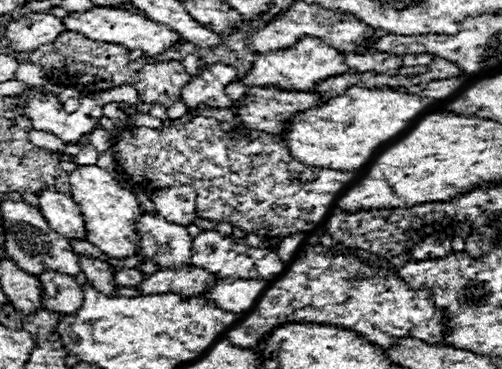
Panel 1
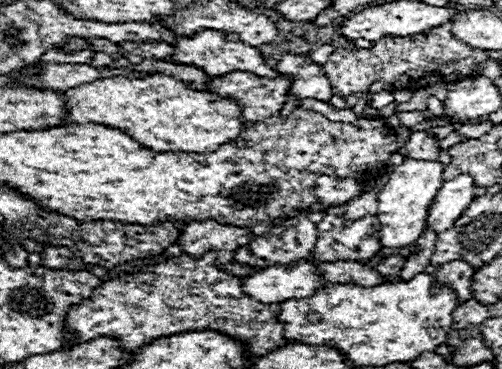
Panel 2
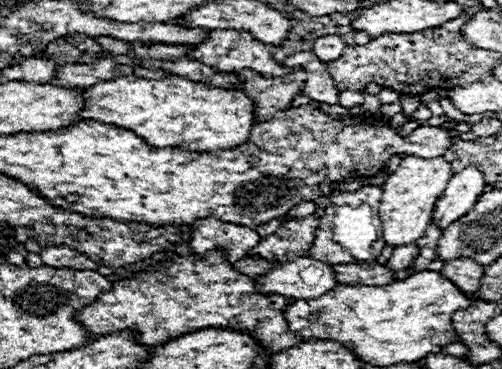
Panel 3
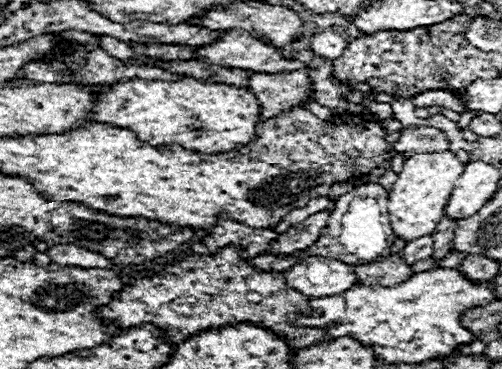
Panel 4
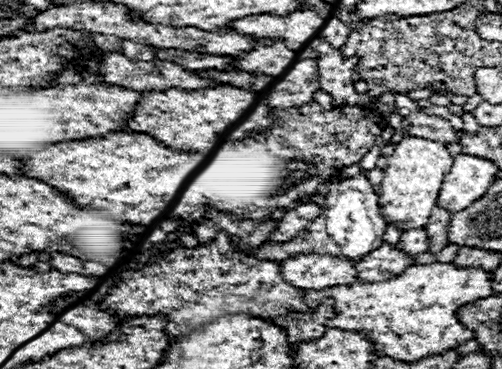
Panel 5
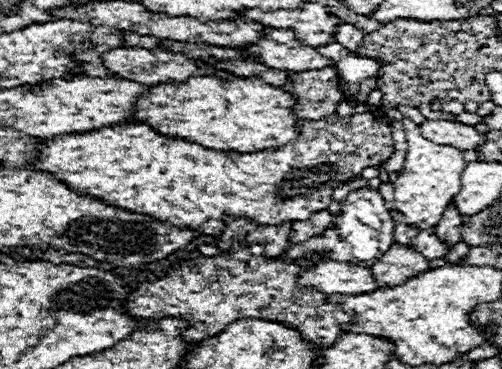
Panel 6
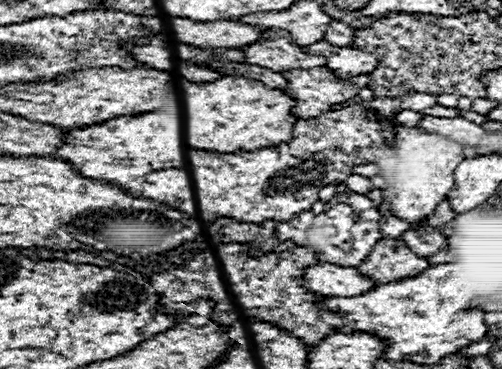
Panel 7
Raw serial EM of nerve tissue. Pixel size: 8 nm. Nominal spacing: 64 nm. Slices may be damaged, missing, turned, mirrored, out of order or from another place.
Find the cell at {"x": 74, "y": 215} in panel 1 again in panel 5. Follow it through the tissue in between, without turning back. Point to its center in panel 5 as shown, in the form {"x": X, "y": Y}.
{"x": 469, "y": 181}

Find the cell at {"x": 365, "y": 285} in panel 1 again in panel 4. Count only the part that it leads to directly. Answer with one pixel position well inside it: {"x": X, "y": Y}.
{"x": 205, "y": 292}

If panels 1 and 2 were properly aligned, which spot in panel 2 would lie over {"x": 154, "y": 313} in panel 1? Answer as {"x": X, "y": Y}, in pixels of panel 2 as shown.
{"x": 355, "y": 303}

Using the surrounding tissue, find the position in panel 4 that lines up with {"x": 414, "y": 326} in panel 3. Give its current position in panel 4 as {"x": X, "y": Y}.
{"x": 421, "y": 325}

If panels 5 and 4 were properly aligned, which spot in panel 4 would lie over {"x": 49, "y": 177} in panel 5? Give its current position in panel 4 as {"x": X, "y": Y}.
{"x": 34, "y": 170}

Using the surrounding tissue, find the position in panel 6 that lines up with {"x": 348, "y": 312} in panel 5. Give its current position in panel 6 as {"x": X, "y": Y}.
{"x": 355, "y": 318}

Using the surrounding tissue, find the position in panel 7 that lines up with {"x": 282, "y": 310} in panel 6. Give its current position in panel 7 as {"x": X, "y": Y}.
{"x": 258, "y": 311}

